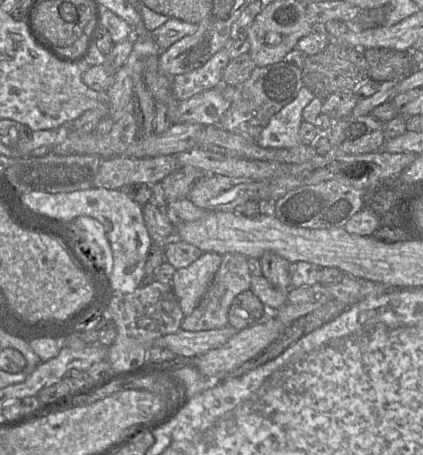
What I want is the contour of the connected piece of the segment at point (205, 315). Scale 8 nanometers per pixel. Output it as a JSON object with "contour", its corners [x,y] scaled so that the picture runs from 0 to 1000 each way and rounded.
{"contour":[[[563,556],[525,560],[525,576],[506,615],[456,688],[437,695],[428,723],[437,727],[492,727],[541,716],[541,681],[551,659],[567,644],[591,635],[596,609],[615,604],[619,604],[615,569]]]}

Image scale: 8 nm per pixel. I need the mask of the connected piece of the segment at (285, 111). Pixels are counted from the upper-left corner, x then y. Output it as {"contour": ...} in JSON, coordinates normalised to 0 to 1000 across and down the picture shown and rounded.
{"contour":[[[714,191],[702,211],[638,257],[622,284],[610,316],[622,325],[693,325],[712,316],[707,281],[716,268],[716,240],[745,215],[726,191]]]}

